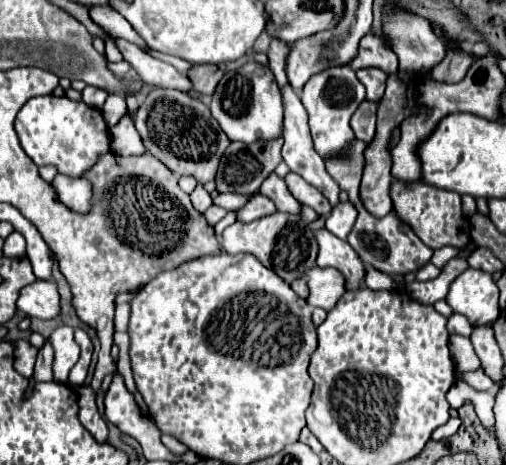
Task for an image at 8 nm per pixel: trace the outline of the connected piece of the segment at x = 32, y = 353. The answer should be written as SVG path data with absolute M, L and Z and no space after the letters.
M21 341L21 349L17 353L17 369L23 377L31 377L33 375L33 365L35 365L35 357L37 357L37 347L33 347L29 341Z

